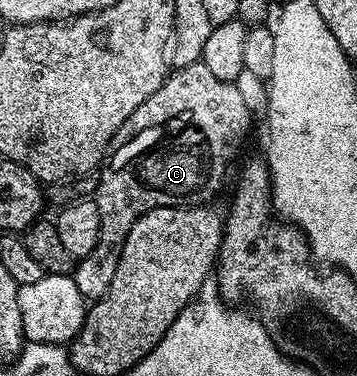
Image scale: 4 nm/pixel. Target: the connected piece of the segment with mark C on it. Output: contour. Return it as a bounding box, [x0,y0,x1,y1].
[72,62,250,301]

